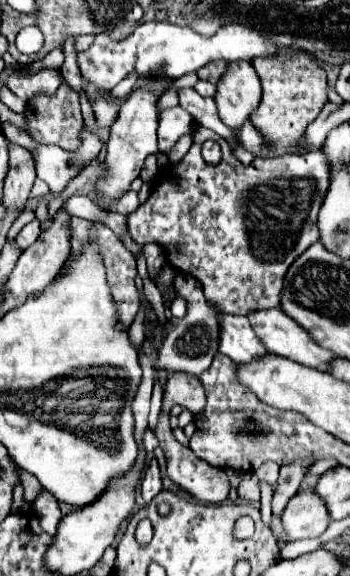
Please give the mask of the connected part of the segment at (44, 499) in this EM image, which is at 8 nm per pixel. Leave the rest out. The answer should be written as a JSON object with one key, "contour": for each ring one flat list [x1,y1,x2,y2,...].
{"contour":[[42,489,36,499,34,499,34,513,38,517,42,517,42,527,44,531,48,531,50,535,56,533,56,525,62,517,58,501,52,497,52,493,46,493,46,489]]}

